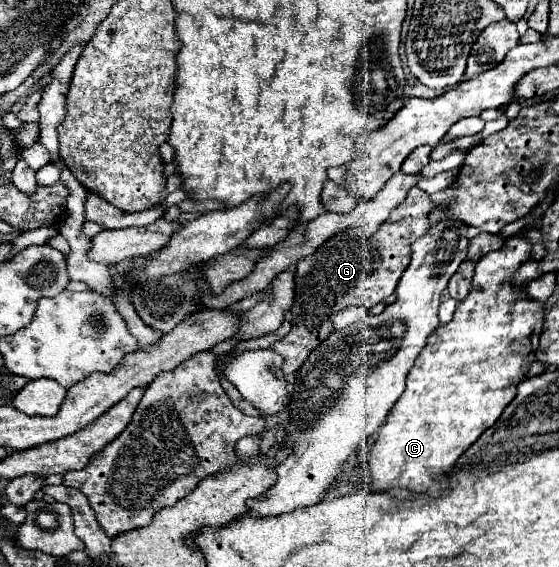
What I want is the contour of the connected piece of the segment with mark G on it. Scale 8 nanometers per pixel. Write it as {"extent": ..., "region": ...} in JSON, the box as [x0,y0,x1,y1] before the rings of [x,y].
{"extent":[270,187,432,375],"region":[[[412,187],[404,203],[400,203],[400,207],[392,211],[392,215],[378,227],[378,231],[370,239],[352,241],[350,233],[342,231],[340,235],[334,235],[326,243],[322,243],[312,255],[296,263],[292,331],[284,339],[270,345],[272,351],[284,357],[282,371],[286,375],[294,373],[308,359],[308,355],[334,331],[334,313],[352,305],[362,305],[370,309],[396,291],[396,283],[400,281],[412,259],[414,239],[422,237],[430,227],[428,211],[432,211],[430,195],[418,187]]]}

